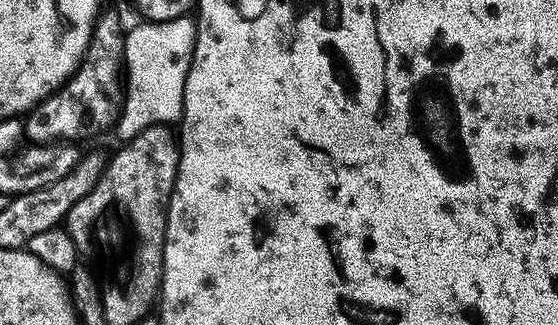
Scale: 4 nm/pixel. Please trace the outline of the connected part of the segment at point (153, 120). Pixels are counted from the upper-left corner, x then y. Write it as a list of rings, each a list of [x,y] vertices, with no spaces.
[[[190,16],[138,24],[132,29],[130,26],[123,39],[125,96],[119,120],[113,126],[114,132],[119,132],[118,140],[123,143],[132,141],[151,125],[170,126],[182,118],[185,79],[195,46],[196,22]]]

